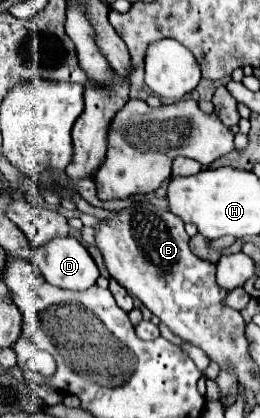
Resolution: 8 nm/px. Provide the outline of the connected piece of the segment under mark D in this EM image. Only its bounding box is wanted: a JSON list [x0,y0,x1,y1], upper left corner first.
[31,236,99,290]

